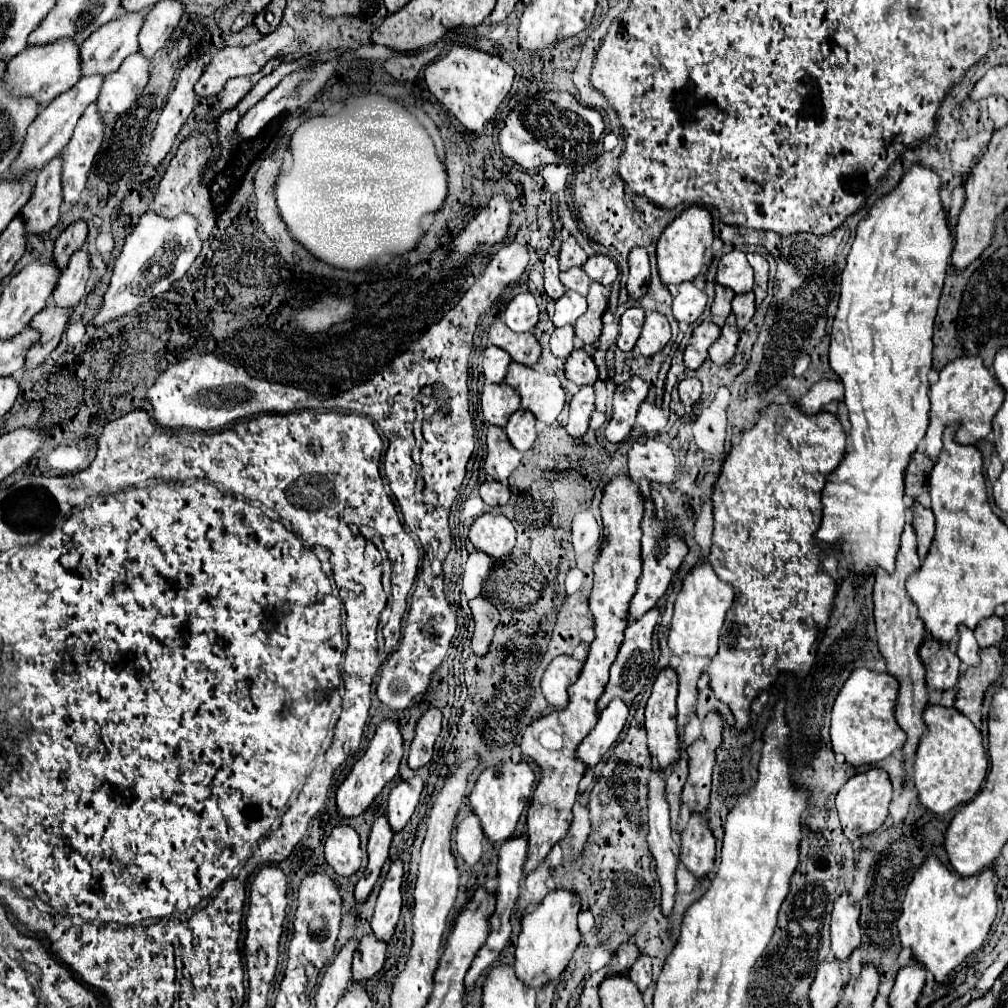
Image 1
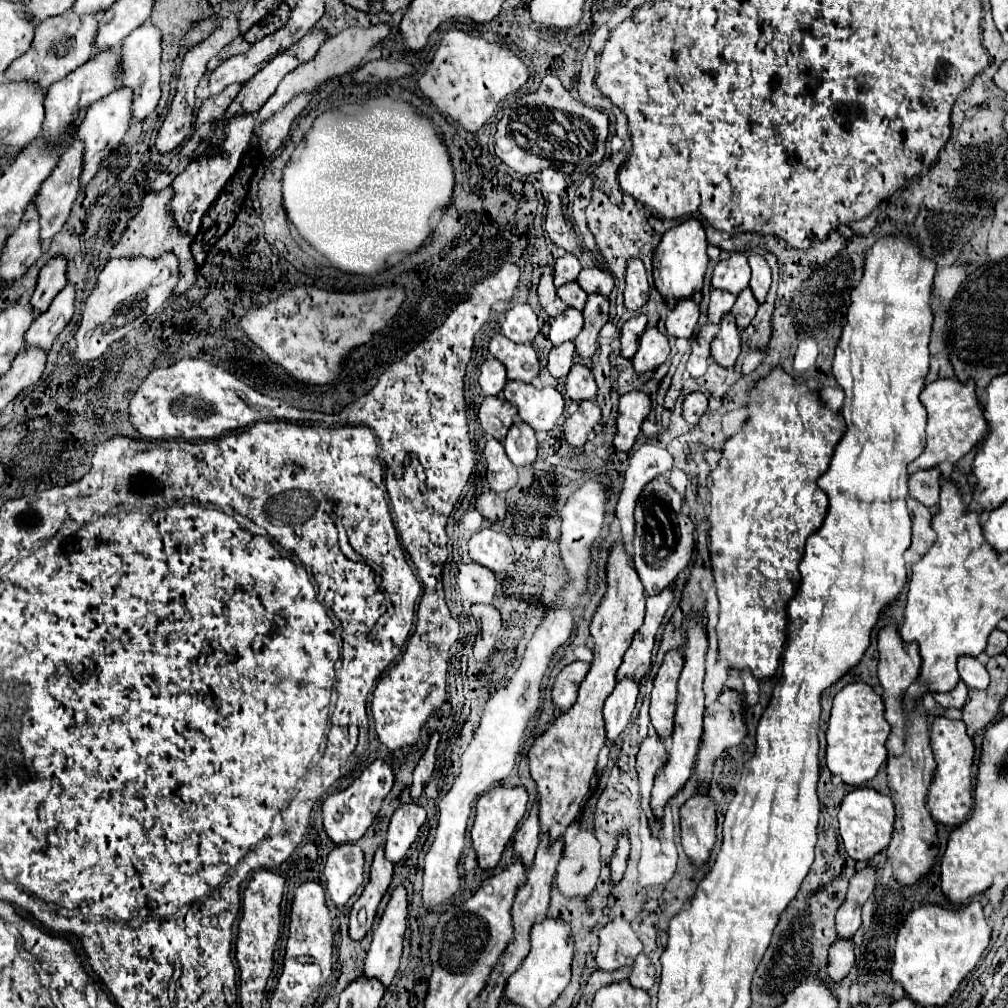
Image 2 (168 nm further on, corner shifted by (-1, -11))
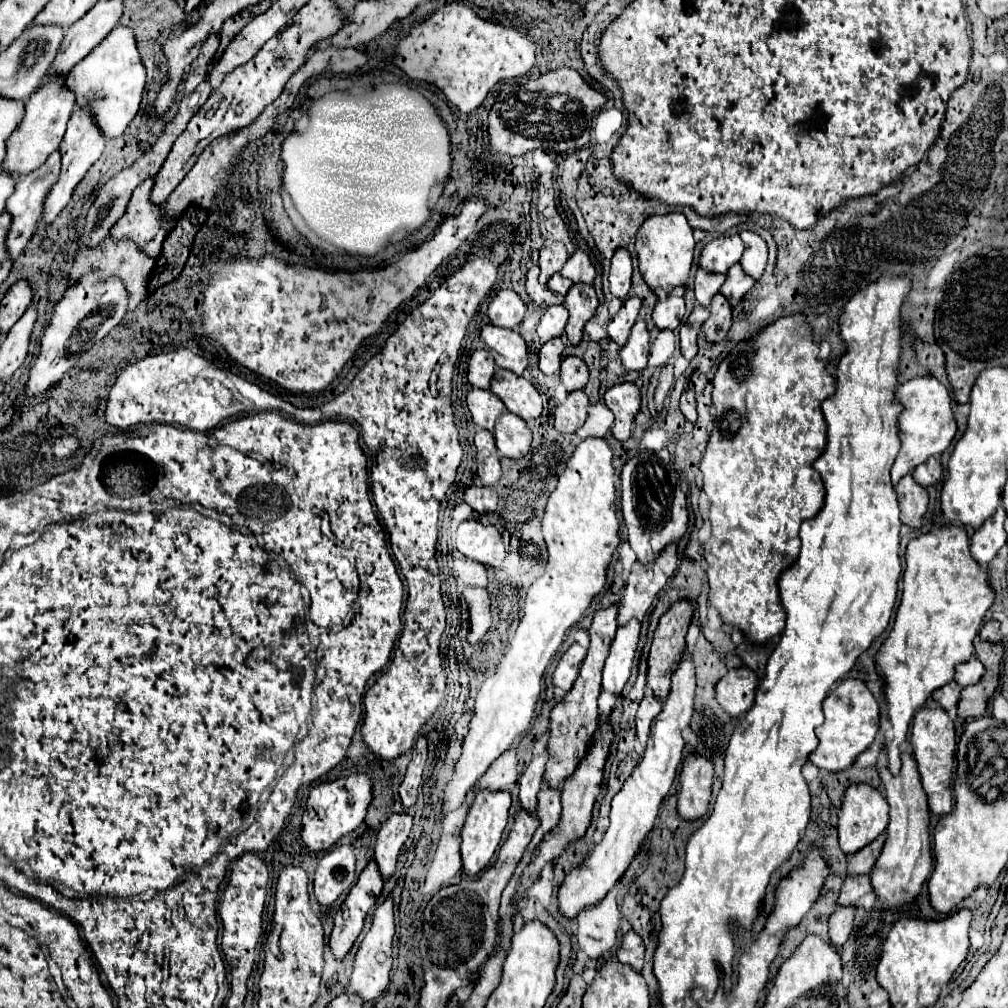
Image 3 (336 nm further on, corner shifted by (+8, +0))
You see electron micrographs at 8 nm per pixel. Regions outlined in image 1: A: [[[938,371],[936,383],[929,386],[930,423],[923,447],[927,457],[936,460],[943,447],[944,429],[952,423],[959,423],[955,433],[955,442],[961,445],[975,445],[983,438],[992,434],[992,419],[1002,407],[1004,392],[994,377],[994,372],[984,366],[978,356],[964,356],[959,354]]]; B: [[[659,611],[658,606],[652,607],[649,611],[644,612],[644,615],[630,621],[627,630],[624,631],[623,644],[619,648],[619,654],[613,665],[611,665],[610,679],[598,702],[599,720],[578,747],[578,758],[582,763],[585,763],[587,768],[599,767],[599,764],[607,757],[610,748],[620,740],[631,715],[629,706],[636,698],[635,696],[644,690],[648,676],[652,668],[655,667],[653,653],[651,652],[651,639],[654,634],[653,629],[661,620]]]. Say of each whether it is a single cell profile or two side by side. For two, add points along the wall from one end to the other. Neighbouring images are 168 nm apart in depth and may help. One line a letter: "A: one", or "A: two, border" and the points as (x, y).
A: one
B: two, border (628, 706), (622, 698), (614, 697), (602, 711)

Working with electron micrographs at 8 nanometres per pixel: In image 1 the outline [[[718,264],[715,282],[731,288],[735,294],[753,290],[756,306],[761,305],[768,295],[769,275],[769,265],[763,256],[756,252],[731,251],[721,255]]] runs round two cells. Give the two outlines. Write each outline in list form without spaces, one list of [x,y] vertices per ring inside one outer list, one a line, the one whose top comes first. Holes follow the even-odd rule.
[[[741,250],[725,253],[719,258],[718,264],[715,282],[731,288],[735,294],[752,291],[754,270],[749,264],[746,253]]]
[[[756,252],[746,253],[746,257],[749,260],[749,264],[754,270],[754,284],[753,293],[755,294],[756,306],[761,305],[763,299],[768,295],[768,275],[769,275],[769,265],[763,256],[757,254]]]

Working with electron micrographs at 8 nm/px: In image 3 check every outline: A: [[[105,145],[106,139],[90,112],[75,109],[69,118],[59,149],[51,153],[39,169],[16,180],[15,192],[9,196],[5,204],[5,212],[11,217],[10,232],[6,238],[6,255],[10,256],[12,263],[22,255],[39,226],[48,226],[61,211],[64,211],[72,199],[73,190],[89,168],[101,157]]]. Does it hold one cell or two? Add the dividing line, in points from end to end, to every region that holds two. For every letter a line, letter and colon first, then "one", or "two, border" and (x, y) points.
A: two, border (58, 149), (60, 159), (58, 178), (46, 193), (37, 221), (39, 225)

